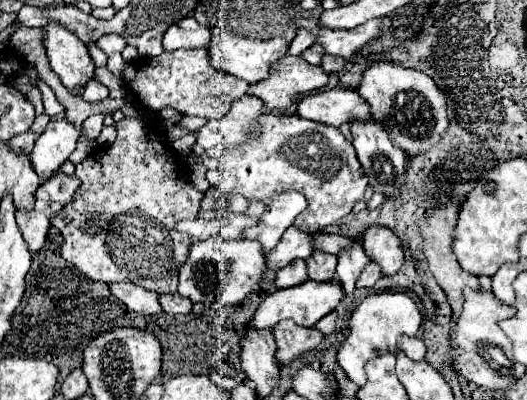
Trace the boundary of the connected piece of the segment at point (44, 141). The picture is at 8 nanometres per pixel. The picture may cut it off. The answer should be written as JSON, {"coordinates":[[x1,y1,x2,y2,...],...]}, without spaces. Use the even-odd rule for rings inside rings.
{"coordinates":[[55,120,47,124,47,130,37,138,33,152,29,154,31,166,41,180,49,180,61,164,75,150,79,132,67,120]]}

